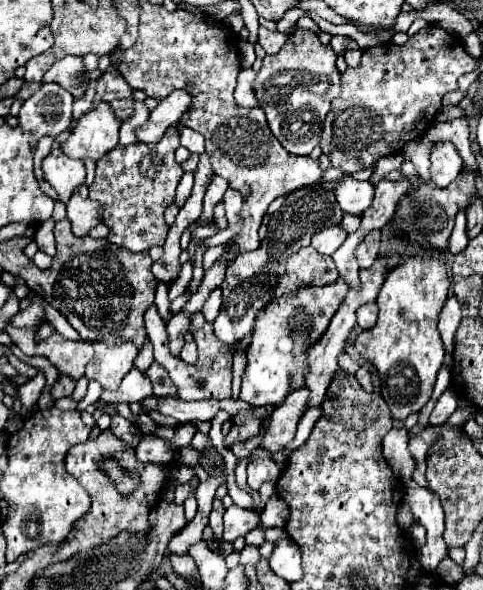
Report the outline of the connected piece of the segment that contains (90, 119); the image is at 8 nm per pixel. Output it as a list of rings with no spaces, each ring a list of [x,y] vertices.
[[[96,103],[78,119],[68,141],[60,143],[60,149],[72,159],[90,157],[98,161],[106,151],[118,145],[118,129],[120,123],[110,103]]]

